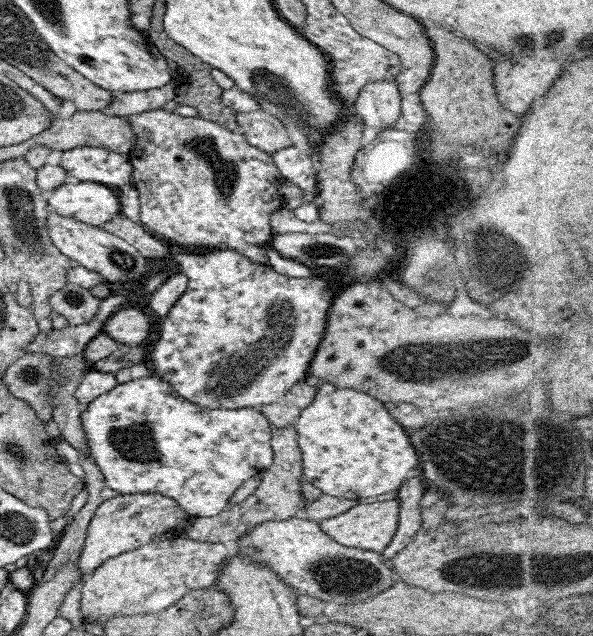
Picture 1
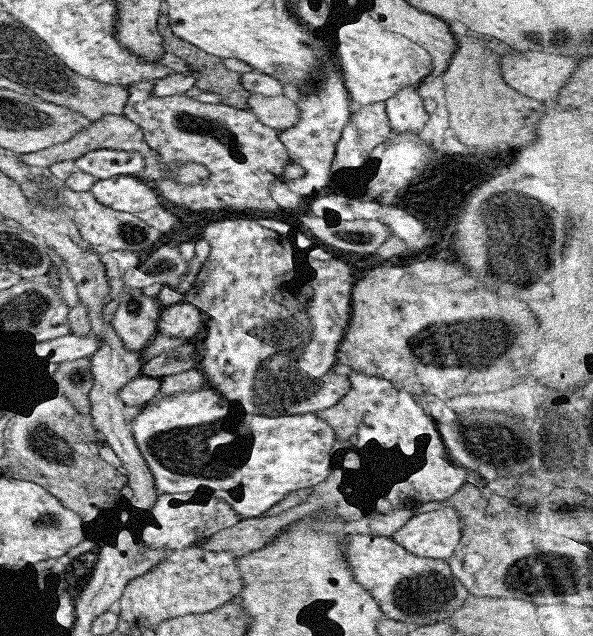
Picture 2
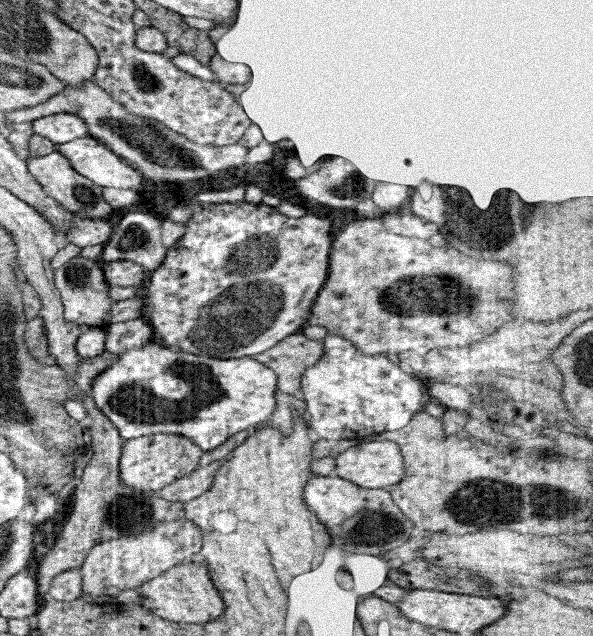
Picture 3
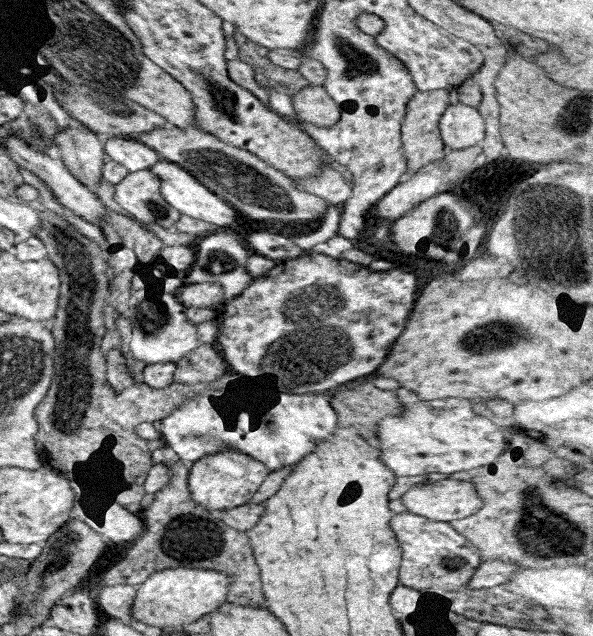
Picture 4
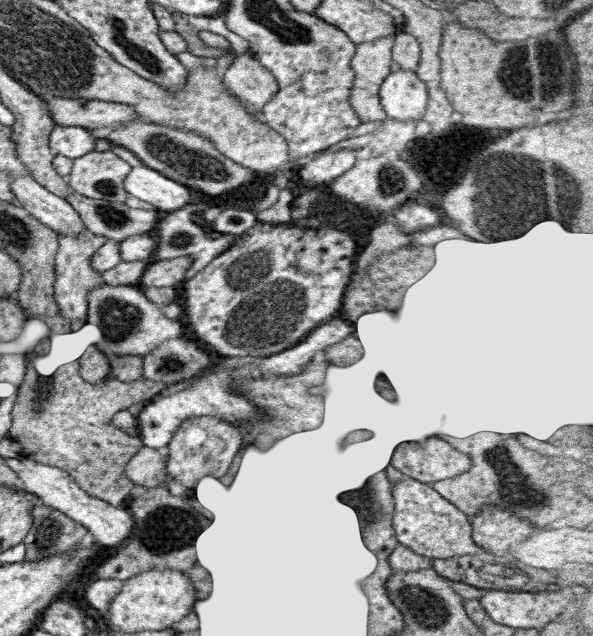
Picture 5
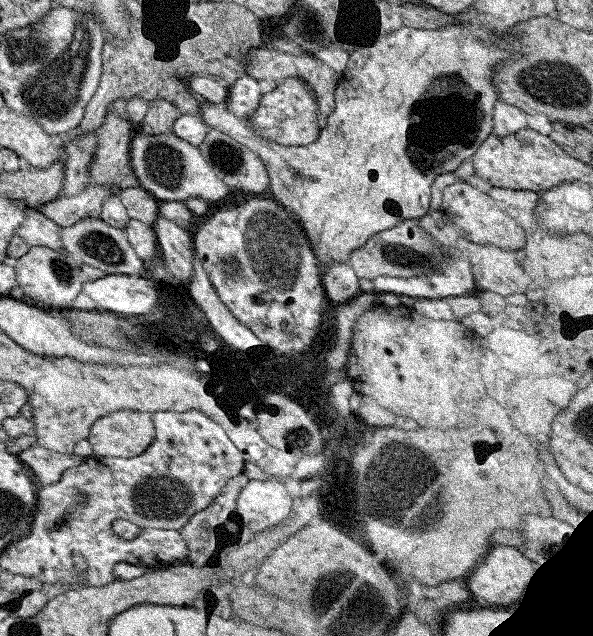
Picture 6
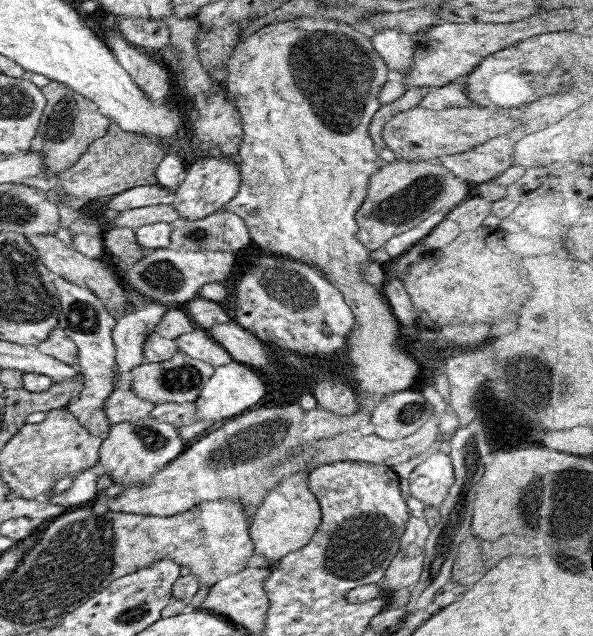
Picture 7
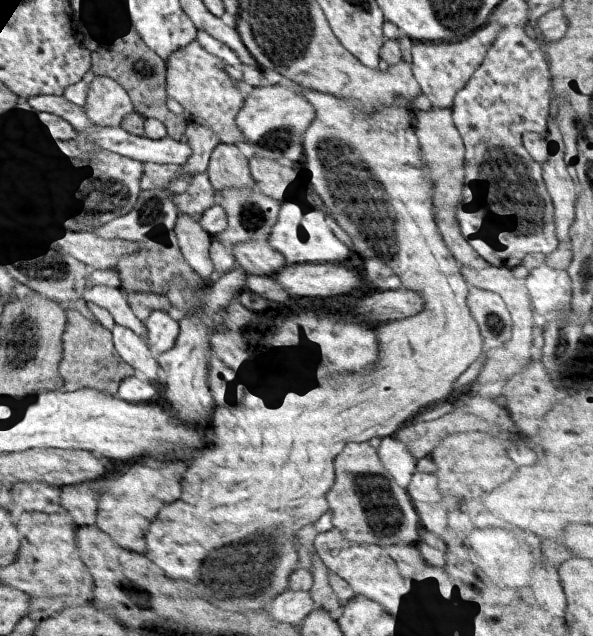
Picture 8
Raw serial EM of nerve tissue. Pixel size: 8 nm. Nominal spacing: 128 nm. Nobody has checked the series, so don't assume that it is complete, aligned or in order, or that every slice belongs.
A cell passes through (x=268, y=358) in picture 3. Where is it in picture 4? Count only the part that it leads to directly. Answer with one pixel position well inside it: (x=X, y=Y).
(x=360, y=407)

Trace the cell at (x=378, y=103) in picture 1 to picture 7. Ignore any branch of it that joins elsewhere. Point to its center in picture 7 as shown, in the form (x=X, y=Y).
(x=431, y=480)

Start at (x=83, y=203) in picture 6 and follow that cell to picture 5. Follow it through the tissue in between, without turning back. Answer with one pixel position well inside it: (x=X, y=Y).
(x=51, y=209)

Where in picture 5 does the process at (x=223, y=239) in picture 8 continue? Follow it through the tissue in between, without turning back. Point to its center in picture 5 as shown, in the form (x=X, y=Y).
(x=114, y=220)

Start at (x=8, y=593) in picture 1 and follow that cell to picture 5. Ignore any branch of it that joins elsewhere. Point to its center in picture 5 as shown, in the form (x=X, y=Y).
(x=61, y=618)

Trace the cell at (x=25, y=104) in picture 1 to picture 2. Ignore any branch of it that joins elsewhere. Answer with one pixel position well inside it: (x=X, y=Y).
(x=19, y=125)

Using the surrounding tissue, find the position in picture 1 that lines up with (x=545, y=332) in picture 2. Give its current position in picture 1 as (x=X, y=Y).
(x=536, y=354)

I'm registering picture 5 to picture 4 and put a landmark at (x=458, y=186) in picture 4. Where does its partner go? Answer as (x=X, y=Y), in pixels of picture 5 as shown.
(x=397, y=147)

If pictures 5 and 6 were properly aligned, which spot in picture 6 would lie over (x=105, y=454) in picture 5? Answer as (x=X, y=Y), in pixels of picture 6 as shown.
(x=211, y=46)

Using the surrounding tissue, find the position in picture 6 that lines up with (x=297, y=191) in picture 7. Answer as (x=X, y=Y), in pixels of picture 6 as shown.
(x=345, y=187)

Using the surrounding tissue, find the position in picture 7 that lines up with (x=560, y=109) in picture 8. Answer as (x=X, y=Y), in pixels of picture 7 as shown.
(x=375, y=635)

